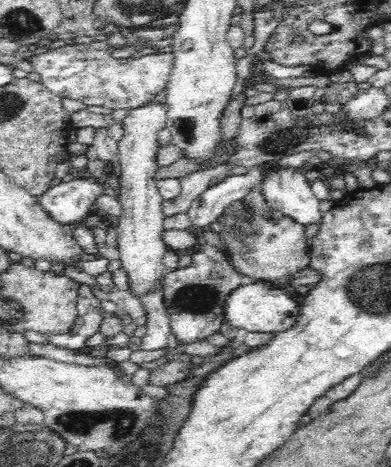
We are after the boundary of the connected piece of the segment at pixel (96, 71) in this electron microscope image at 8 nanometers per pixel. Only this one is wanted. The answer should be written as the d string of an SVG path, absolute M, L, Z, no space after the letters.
M64 45L59 49L45 49L40 55L32 55L27 59L34 72L40 74L41 83L51 92L61 98L78 99L86 105L98 105L100 107L114 109L127 109L145 104L147 101L165 90L172 73L172 53L147 52L140 59L114 59L110 50L94 50L90 45Z

